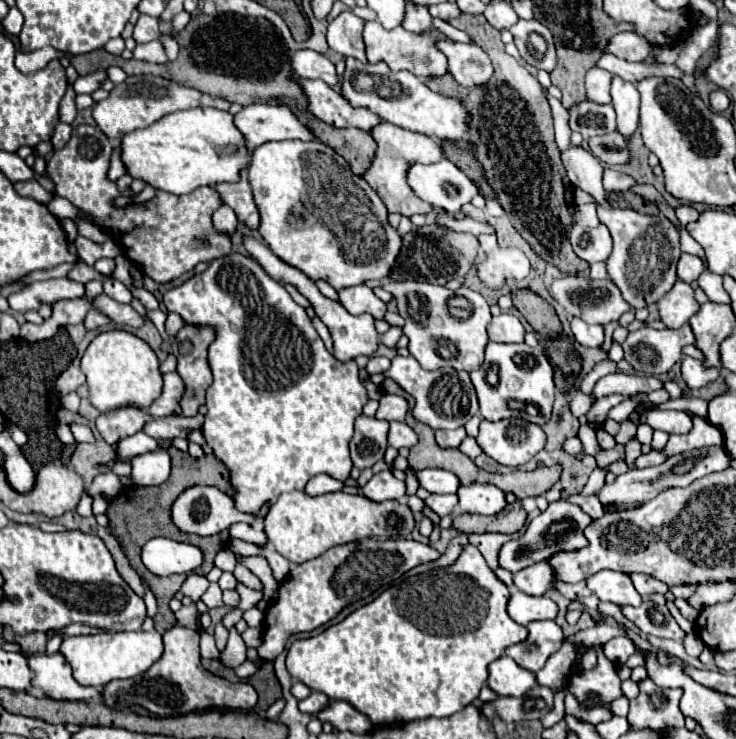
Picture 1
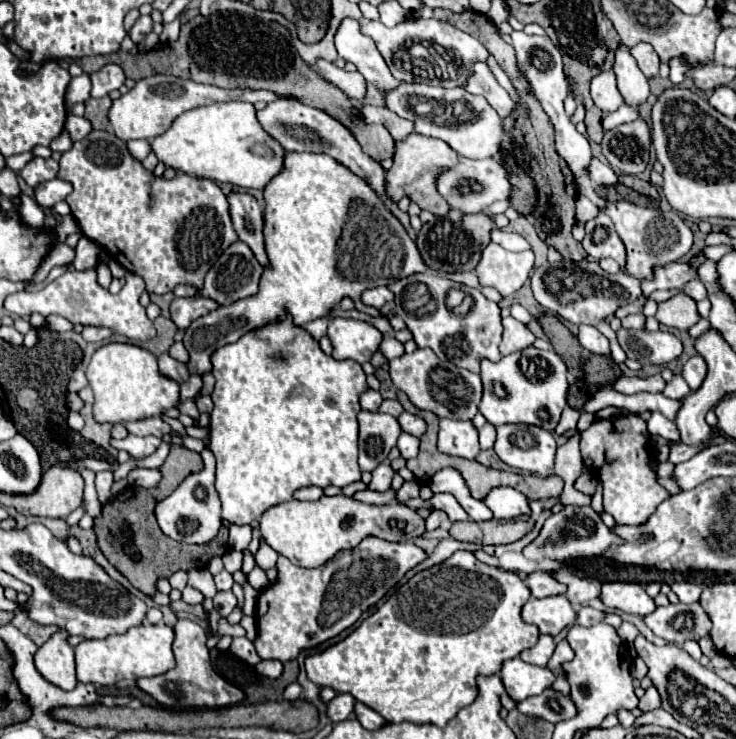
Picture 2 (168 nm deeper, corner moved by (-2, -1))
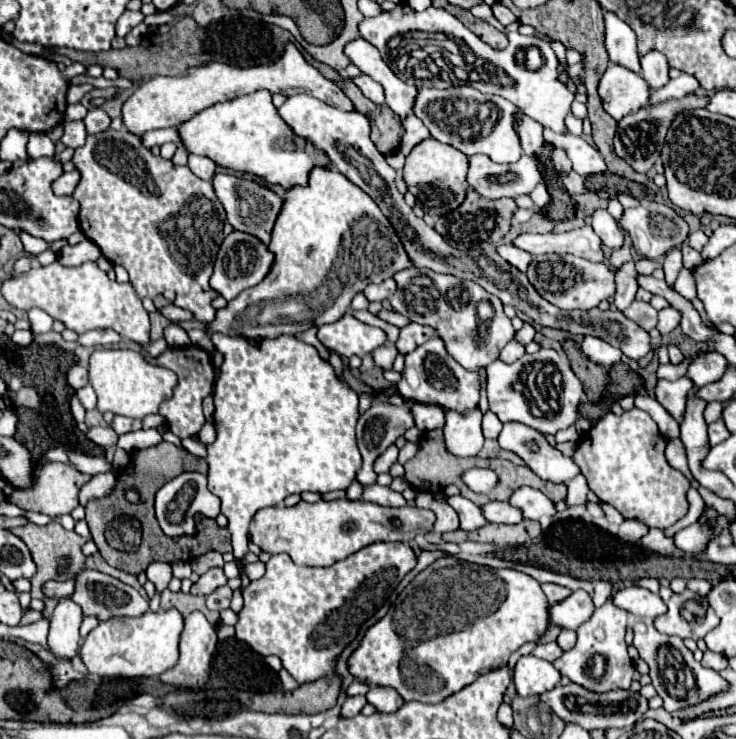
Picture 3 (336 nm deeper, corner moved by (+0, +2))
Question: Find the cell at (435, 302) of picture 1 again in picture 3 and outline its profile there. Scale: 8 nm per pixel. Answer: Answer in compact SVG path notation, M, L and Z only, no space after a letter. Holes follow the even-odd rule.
M413 266L397 272L393 278L397 282L397 292L389 298L393 310L405 314L409 320L417 324L433 326L439 332L439 336L445 340L447 352L467 370L479 370L481 366L489 366L493 360L499 358L501 348L515 336L515 328L511 320L505 316L501 300L471 280L463 282L461 278L455 278L451 274L437 274L431 272L429 268L413 268ZM463 292L467 292L469 300L461 302L459 308L455 308L451 304L451 294L461 296ZM481 300L489 300L495 308L493 320L487 322L487 342L483 344L477 342L477 330L481 326L481 320L477 316L477 302Z

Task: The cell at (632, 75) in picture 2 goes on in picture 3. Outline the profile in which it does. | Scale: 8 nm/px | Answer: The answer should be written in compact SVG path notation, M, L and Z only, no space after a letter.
M605 12L605 46L609 58L633 72L641 70L637 54L637 36L615 12Z

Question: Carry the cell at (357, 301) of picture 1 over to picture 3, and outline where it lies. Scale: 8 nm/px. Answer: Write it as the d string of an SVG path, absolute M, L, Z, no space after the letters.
M387 278L387 280L379 282L379 284L369 284L363 292L365 292L367 300L373 302L373 300L385 300L385 298L389 298L395 290L397 290L397 282L393 278Z

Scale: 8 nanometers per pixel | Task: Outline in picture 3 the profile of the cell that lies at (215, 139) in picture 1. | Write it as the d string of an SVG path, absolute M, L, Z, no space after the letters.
M257 90L235 100L215 104L199 112L187 124L179 126L181 140L187 152L209 156L215 164L249 172L265 178L269 184L281 184L285 190L293 186L307 186L313 168L331 168L329 156L315 148L309 140L297 136L279 116L269 90Z

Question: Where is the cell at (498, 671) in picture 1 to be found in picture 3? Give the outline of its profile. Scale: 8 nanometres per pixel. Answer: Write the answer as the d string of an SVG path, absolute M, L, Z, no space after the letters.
M533 654L521 656L513 674L513 684L519 696L543 694L555 688L559 680L561 680L561 674L555 670L555 666Z

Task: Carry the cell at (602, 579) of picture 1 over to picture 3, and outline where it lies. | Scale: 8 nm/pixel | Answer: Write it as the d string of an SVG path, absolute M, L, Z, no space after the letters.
M635 586L619 592L615 596L615 606L627 610L637 618L651 618L651 620L667 612L667 606L659 594L653 594L645 588L635 588Z

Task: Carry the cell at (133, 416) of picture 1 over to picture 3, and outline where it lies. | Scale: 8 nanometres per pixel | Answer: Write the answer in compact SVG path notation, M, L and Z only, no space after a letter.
M95 426L95 428L89 428L87 438L89 438L91 442L95 442L97 446L107 448L107 446L115 446L119 436L117 436L115 432L111 432L111 428L99 428L99 426Z

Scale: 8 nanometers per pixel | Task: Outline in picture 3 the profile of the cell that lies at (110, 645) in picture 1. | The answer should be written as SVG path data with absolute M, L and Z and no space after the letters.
M177 608L145 612L139 618L109 618L99 622L95 630L81 644L81 658L91 674L97 676L159 676L173 668L179 660L179 636L183 630L183 616Z

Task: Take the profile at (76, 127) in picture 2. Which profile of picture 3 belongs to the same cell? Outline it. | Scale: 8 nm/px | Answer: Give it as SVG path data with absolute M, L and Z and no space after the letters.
M93 108L85 116L85 126L89 134L99 134L103 130L109 130L109 124L111 124L111 118L103 108Z

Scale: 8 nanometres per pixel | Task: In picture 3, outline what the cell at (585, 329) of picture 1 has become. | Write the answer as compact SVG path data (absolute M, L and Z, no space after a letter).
M585 336L581 350L585 352L585 356L589 360L593 360L595 364L605 366L605 368L611 368L613 364L617 364L623 356L623 352L619 352L619 348L613 348L611 344L607 344L599 338L593 338L593 336Z

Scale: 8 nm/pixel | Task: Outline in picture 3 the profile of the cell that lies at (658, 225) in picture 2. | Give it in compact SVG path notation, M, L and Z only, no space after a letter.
M643 200L641 206L625 210L619 224L621 224L621 228L625 228L631 234L631 242L633 242L637 254L641 254L643 258L649 258L649 260L659 260L671 248L681 246L689 234L687 222L673 208L669 208L667 204L651 202L651 200Z

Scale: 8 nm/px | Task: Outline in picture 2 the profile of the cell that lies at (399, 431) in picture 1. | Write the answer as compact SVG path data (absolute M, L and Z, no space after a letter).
M403 411L399 417L397 417L401 429L413 437L421 437L425 433L425 421L419 419L417 415L411 415L407 411Z

